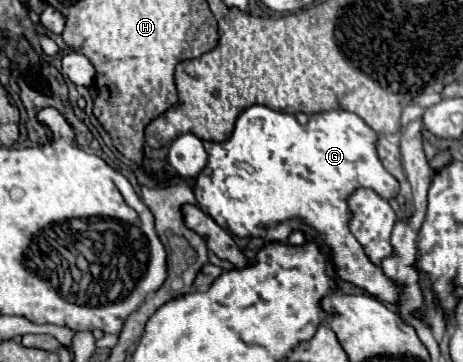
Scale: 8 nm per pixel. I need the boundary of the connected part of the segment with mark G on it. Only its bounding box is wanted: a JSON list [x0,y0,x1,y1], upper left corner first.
[196,106,400,304]

